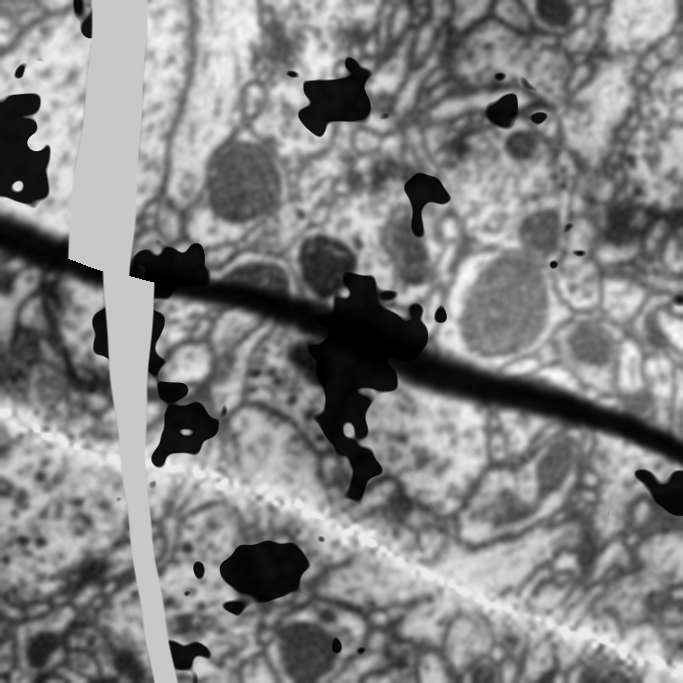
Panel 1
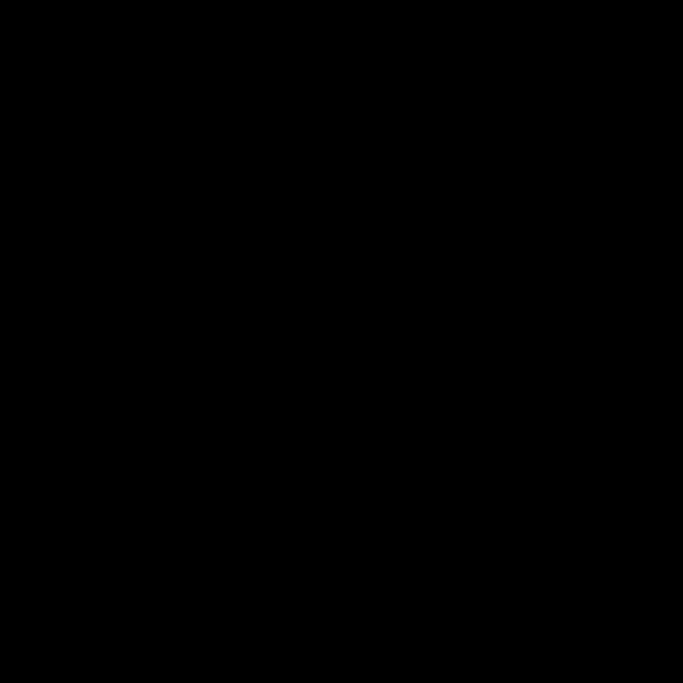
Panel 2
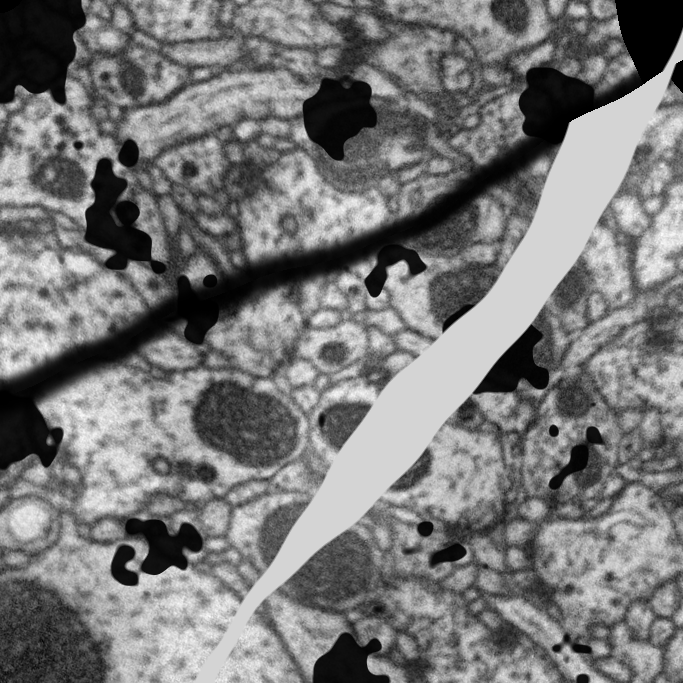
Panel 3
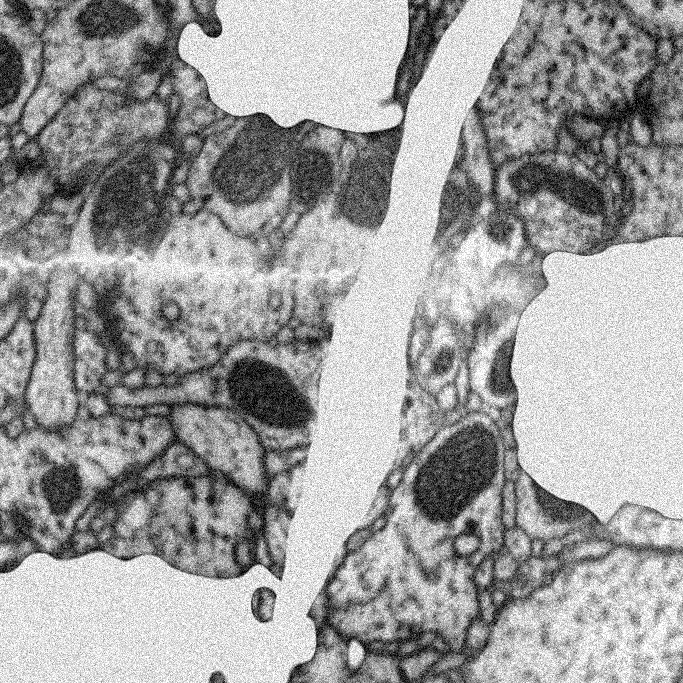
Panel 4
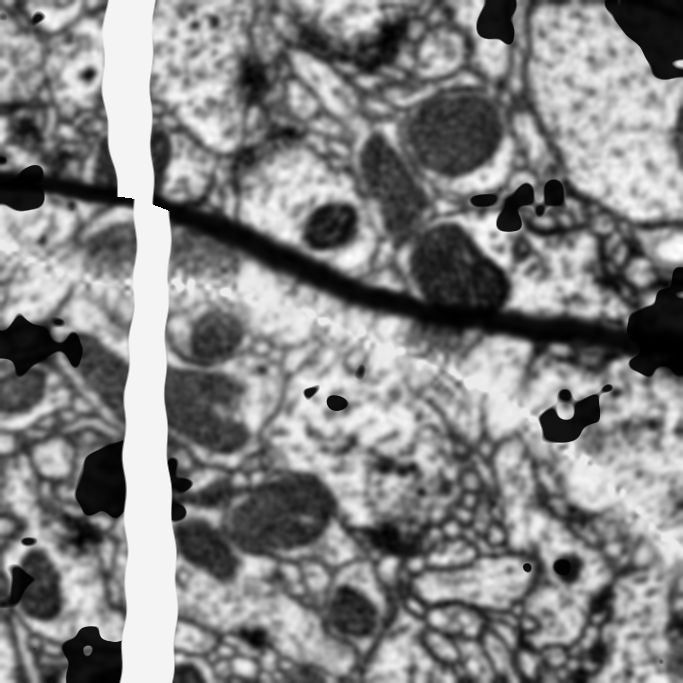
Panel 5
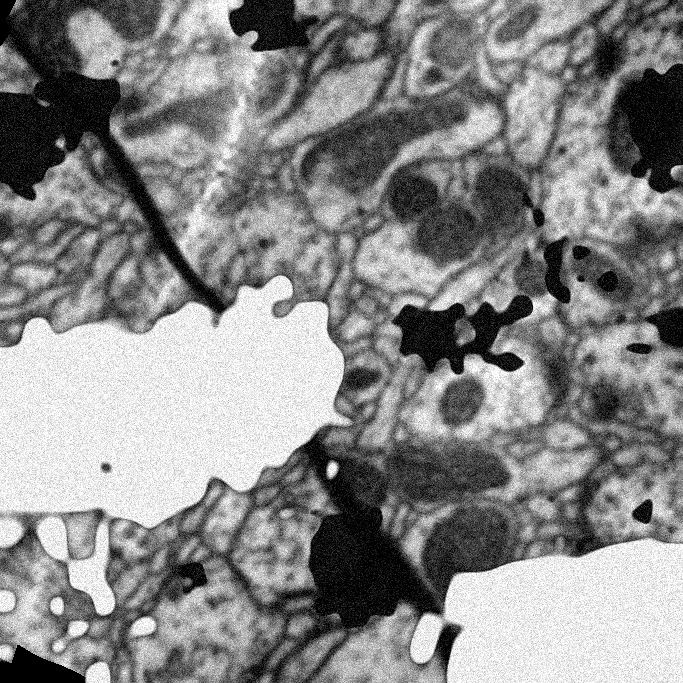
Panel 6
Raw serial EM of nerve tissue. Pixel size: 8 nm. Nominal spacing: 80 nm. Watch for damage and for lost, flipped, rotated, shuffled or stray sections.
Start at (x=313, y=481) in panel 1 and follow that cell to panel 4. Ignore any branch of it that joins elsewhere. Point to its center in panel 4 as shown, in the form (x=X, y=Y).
(x=223, y=441)

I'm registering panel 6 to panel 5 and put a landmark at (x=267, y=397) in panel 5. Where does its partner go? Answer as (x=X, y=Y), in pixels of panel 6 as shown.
(x=328, y=213)

